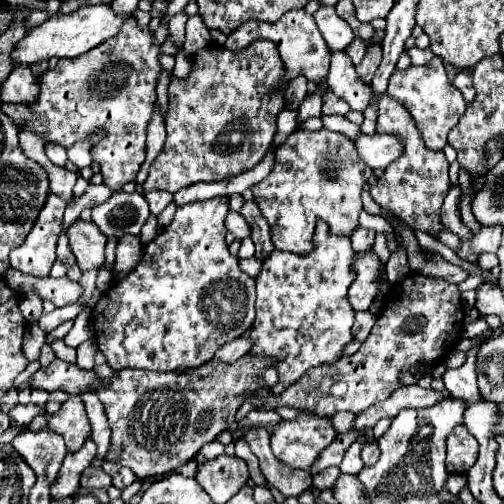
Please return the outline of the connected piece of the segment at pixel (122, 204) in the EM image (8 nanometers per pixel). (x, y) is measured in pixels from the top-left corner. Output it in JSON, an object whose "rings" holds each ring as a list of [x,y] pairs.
{"rings":[[[117,191],[113,193],[105,203],[97,205],[91,209],[91,219],[93,223],[99,227],[99,231],[111,239],[121,239],[125,233],[131,233],[131,235],[139,235],[141,233],[141,227],[145,225],[145,221],[149,219],[149,207],[147,207],[147,201],[143,197],[143,193],[125,193],[125,191]]]}

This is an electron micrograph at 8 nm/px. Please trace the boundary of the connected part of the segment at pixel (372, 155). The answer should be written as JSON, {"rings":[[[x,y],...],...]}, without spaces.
{"rings":[[[375,133],[373,137],[361,135],[355,147],[359,149],[361,159],[371,169],[389,167],[395,159],[403,155],[403,141],[397,135],[381,135],[381,133]]]}

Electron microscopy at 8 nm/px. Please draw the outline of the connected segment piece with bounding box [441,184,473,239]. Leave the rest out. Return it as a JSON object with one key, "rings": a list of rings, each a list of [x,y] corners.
{"rings":[[[453,185],[444,199],[441,209],[441,221],[446,229],[457,234],[460,238],[471,239],[473,232],[462,222],[459,212],[460,195],[460,185]]]}

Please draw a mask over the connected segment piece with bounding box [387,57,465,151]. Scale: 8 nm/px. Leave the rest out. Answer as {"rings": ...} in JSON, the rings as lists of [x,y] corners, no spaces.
{"rings":[[[433,57],[427,65],[421,65],[421,67],[411,65],[403,71],[395,71],[389,79],[387,93],[395,97],[411,113],[415,127],[419,129],[423,141],[433,151],[439,151],[447,145],[447,133],[455,127],[455,123],[459,123],[459,119],[465,113],[463,95],[451,85],[445,73],[443,59],[439,57]]]}

